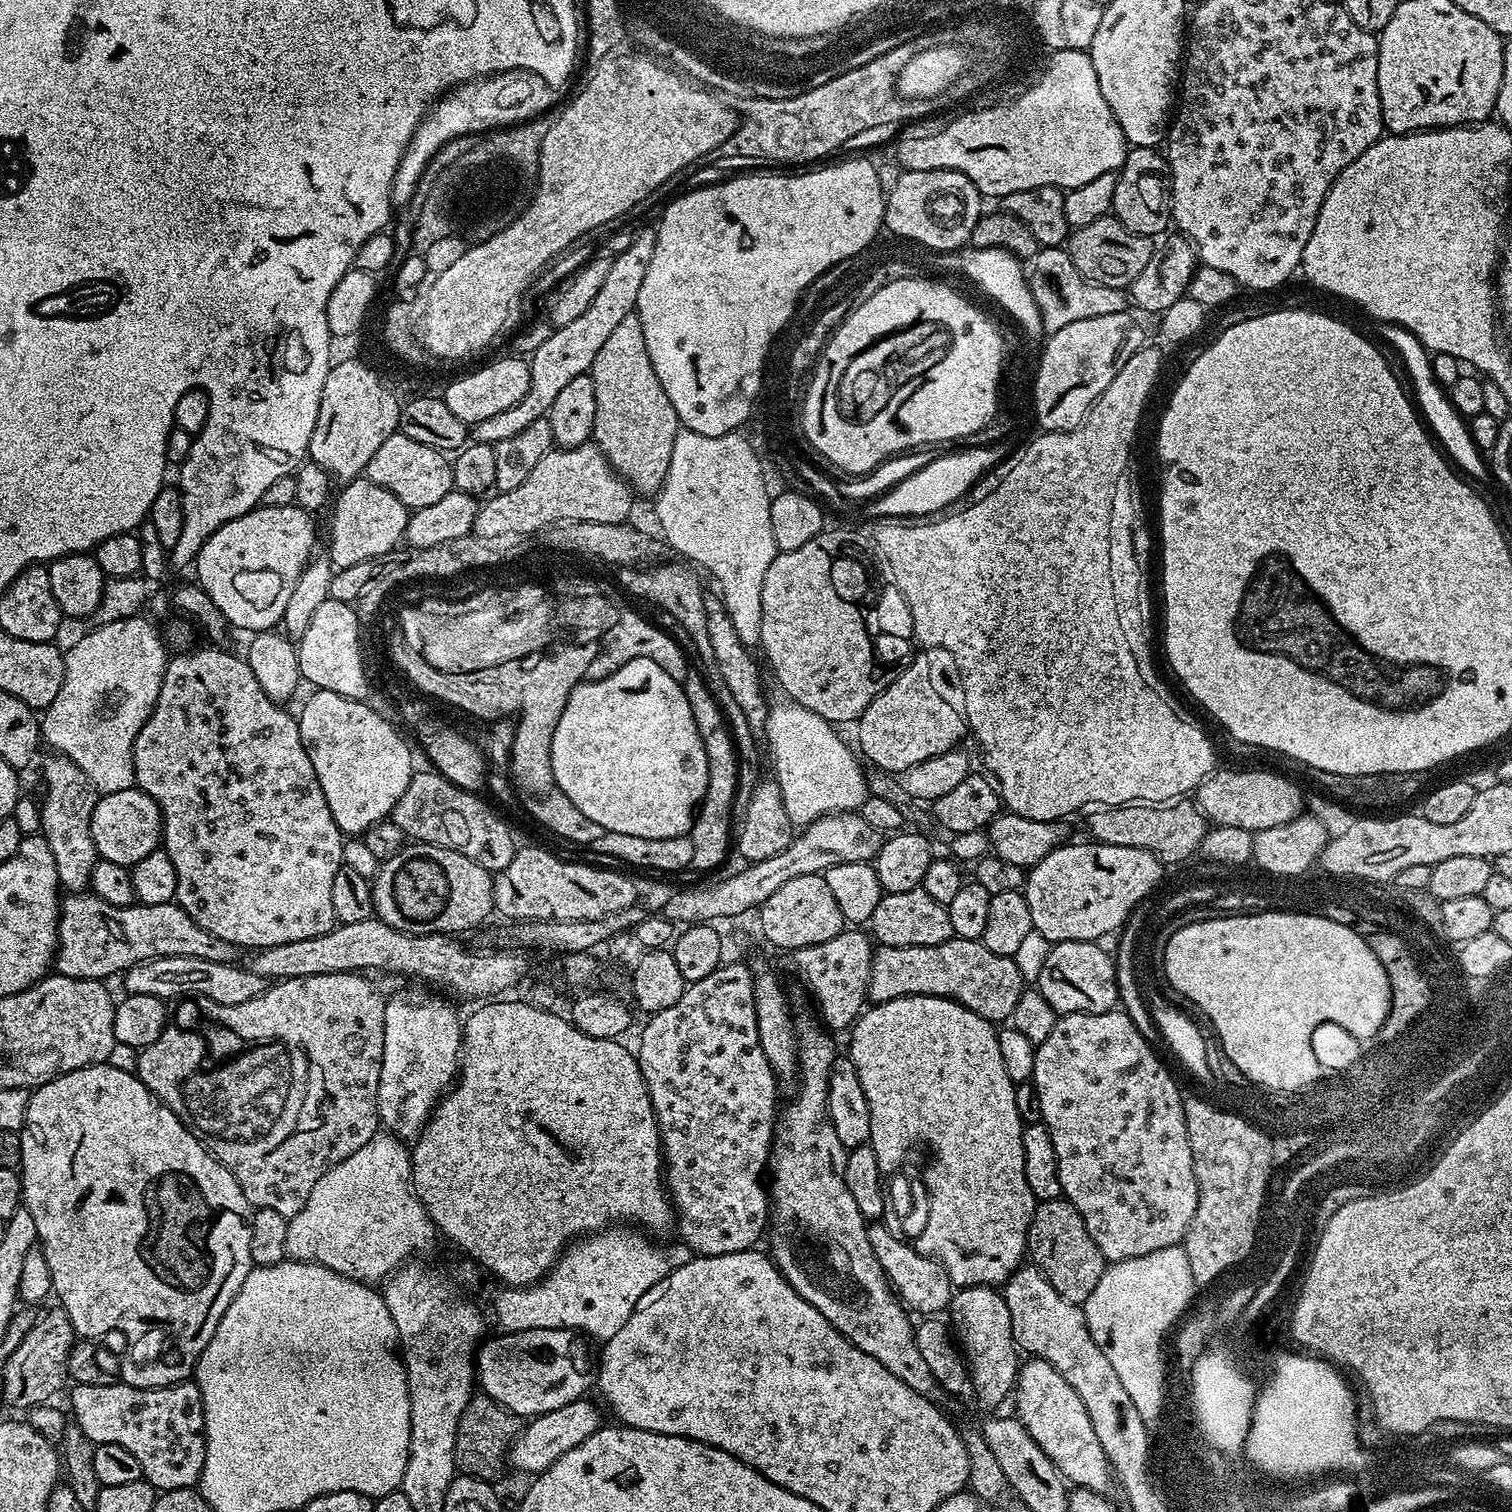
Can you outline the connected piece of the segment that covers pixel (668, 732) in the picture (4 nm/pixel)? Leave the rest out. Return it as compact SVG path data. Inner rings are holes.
M638 657L627 662L621 669L614 671L609 677L601 680L587 680L571 689L570 698L566 702L566 710L562 710L562 718L558 718L558 726L552 739L552 778L558 792L565 795L574 806L602 826L606 832L618 834L634 834L634 838L678 838L688 836L692 830L692 822L700 800L706 794L708 781L708 759L706 746L702 746L702 738L698 734L698 726L694 726L694 714L690 710L690 702L684 693L683 683L675 680L662 670L657 662L650 658Z

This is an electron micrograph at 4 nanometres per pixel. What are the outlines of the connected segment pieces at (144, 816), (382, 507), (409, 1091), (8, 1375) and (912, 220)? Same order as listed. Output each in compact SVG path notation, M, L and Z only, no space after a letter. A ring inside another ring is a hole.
M133 786L126 790L103 793L91 815L91 837L97 855L127 868L159 849L163 839L160 807L148 794Z
M357 478L343 485L340 497L335 497L331 505L332 529L328 532L326 555L332 559L333 569L354 566L357 562L379 560L387 557L387 552L404 540L404 531L408 525L410 509L390 490L382 490L367 478Z
M390 996L387 999L378 1106L380 1123L389 1133L405 1142L415 1141L458 1075L463 1042L462 1016L446 1001L432 996Z
M56 1306L53 1312L37 1319L32 1328L22 1338L20 1345L3 1361L4 1363L4 1400L12 1408L31 1410L44 1406L60 1387L69 1379L68 1359L72 1346L78 1337L70 1318L64 1309Z
M914 170L913 172L901 171L894 190L886 194L886 207L884 209L885 229L894 235L901 236L904 240L913 240L916 244L925 244L933 248L936 254L951 254L967 245L972 238L974 226L982 215L982 197L980 192L966 178L966 174L954 170Z

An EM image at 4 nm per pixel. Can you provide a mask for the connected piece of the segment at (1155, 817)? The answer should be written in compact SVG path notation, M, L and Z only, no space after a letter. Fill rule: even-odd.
M1188 798L1177 799L1171 806L1137 802L1104 806L1093 812L1096 813L1088 820L1093 841L1110 846L1134 846L1150 850L1164 866L1180 864L1192 855L1195 857L1200 851L1202 838L1210 827L1210 821L1200 811L1199 804Z

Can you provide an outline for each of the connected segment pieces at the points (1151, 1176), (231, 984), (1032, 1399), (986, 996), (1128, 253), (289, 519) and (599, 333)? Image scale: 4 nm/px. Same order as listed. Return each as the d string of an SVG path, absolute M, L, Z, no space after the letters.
M1113 1010L1102 1014L1089 1012L1070 1012L1061 1015L1056 1021L1054 1030L1050 1030L1050 1038L1036 1045L1034 1058L1034 1074L1031 1084L1038 1090L1038 1102L1042 1106L1041 1121L1050 1130L1050 1138L1054 1142L1054 1154L1058 1158L1058 1178L1063 1199L1069 1200L1082 1214L1082 1222L1086 1222L1086 1230L1090 1238L1094 1238L1094 1246L1102 1250L1105 1261L1133 1260L1139 1256L1150 1254L1154 1250L1177 1247L1183 1241L1192 1219L1196 1217L1198 1206L1198 1186L1194 1178L1194 1158L1190 1154L1190 1142L1186 1134L1186 1114L1184 1113L1184 1096L1172 1077L1172 1072L1156 1057L1155 1047L1139 1033L1134 1022L1123 1010Z
M181 956L154 958L146 962L138 962L123 973L122 981L124 980L125 988L123 991L130 996L150 994L165 1002L172 1002L177 998L205 996L222 1006L238 1006L238 1002L250 1002L250 998L262 994L270 986L269 980L262 974L254 974L246 966L240 965L239 968L238 965L239 963L236 962L230 964L206 962L206 958L182 958Z
M1028 1358L1019 1365L1016 1373L1016 1387L1014 1389L1014 1401L1016 1400L1016 1411L1014 1416L1024 1424L1026 1431L1029 1432L1030 1438L1034 1440L1042 1448L1042 1450L1052 1459L1056 1464L1057 1470L1061 1473L1065 1481L1071 1482L1073 1485L1081 1488L1088 1488L1092 1492L1101 1494L1111 1493L1113 1484L1114 1488L1114 1472L1109 1465L1106 1454L1102 1450L1102 1442L1098 1442L1098 1434L1094 1434L1094 1426L1090 1426L1090 1414L1086 1414L1086 1406L1082 1406L1082 1398L1078 1398L1078 1394L1074 1394L1074 1386L1070 1386L1070 1382L1066 1382L1066 1378L1062 1378L1062 1374L1058 1374L1058 1370L1054 1370L1054 1366L1050 1366L1050 1362L1045 1360L1038 1360L1035 1358Z
M953 938L938 946L880 946L873 951L868 1000L881 1004L903 996L942 996L964 1008L970 1009L982 1018L999 1022L1007 1021L1012 1015L1018 998L1026 990L1026 981L1018 974L1015 959L1010 956L994 954L980 940L962 940Z
M1109 214L1090 222L1090 226L1075 229L1066 241L1066 251L1074 266L1088 280L1102 286L1127 289L1142 274L1146 262L1150 262L1154 244L1149 237L1139 236L1122 226L1115 216Z
M295 504L270 506L269 508L257 506L252 511L242 514L242 518L234 518L234 522L226 522L226 526L216 528L214 534L210 534L210 538L206 538L202 550L196 555L194 561L194 569L196 568L196 576L198 578L196 580L199 586L204 589L205 594L213 600L214 606L221 611L221 614L233 629L245 628L248 634L255 634L257 632L275 629L283 621L286 601L290 599L290 593L294 591L294 586L298 582L302 570L314 555L314 549L312 547L316 544L316 524L312 520L315 520L313 513L307 512L305 508L298 508Z
M644 228L620 253L612 256L612 265L602 282L602 290L598 290L594 302L590 307L574 318L574 322L567 326L555 329L538 350L530 353L530 386L526 394L510 410L502 414L494 414L494 418L486 418L478 422L470 432L471 439L477 444L496 445L505 438L514 438L521 430L526 430L538 418L548 415L550 406L558 398L559 392L569 384L573 378L578 378L591 373L594 357L602 345L608 341L610 334L618 327L622 318L633 315L636 312L638 294L642 291L642 282L646 279L646 269L650 267L650 258L654 258L654 246L656 245L656 228Z

